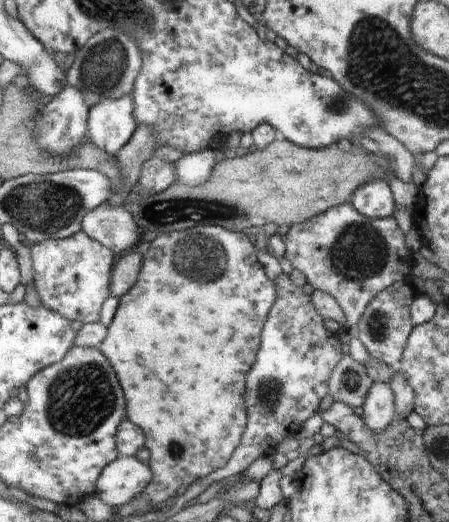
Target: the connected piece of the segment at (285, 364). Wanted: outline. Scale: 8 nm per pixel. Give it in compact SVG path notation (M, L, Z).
M286 273L276 277L274 287L276 299L266 316L255 362L244 382L248 421L239 446L229 458L231 462L214 472L217 482L243 475L252 462L269 455L281 440L295 436L303 422L317 414L322 398L328 393L329 377L344 355L342 342L325 327L307 287L295 286Z

